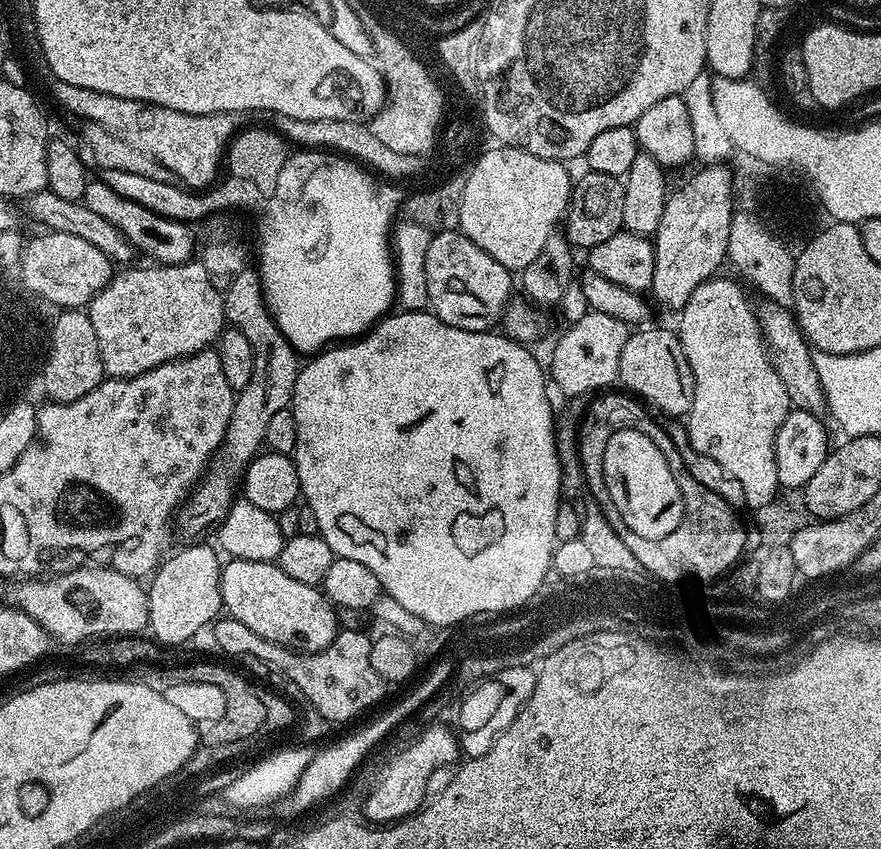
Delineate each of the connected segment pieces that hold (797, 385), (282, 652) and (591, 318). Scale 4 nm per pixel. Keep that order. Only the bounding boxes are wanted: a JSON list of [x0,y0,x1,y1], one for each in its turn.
[[758,302,828,418],[211,614,386,720],[550,310,630,396]]

